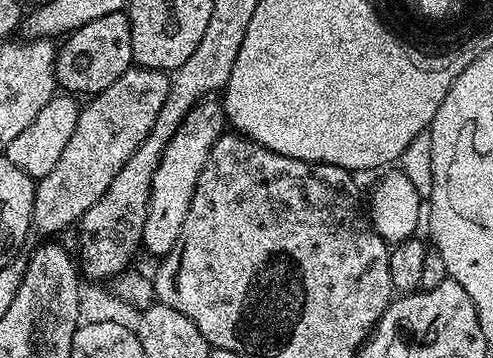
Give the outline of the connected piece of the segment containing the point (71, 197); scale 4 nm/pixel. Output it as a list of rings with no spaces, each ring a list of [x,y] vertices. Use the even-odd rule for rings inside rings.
[[[128,69],[106,91],[95,94],[88,106],[80,109],[66,147],[58,155],[58,163],[50,167],[44,177],[36,181],[32,228],[26,238],[29,246],[41,244],[42,239],[52,239],[70,225],[75,226],[114,180],[122,169],[122,163],[134,155],[134,151],[146,139],[166,95],[170,91],[170,77],[163,69]]]

